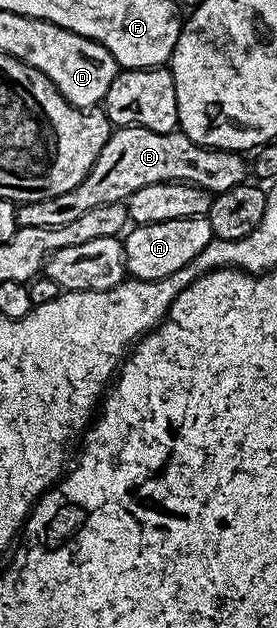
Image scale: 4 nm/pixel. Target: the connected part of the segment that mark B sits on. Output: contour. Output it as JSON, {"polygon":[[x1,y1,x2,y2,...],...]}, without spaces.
{"polygon":[[115,127,108,142,104,142,104,150,100,150,100,158,96,158,92,170,88,170,80,186,56,198,17,205,16,222,19,228,64,226,75,218,81,218,95,206,123,203,129,196,136,194,140,186,152,186,156,182,184,182,217,194,232,190,232,186,237,184,245,184,247,180,248,160,243,153,206,148,192,142,192,138,185,136,181,130,153,132,143,128]]}

